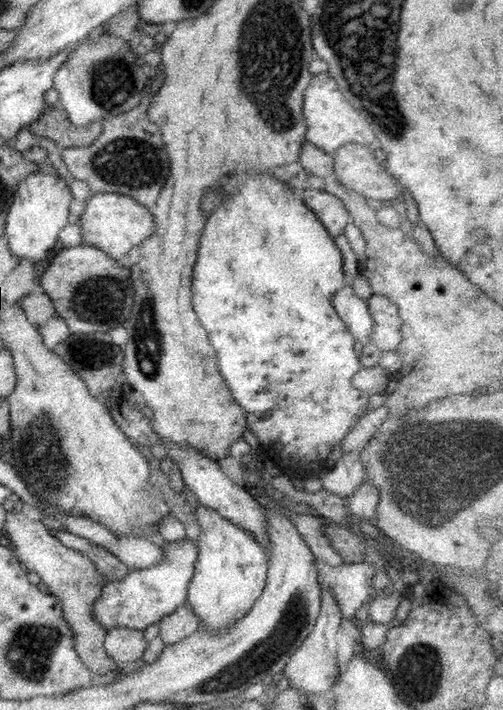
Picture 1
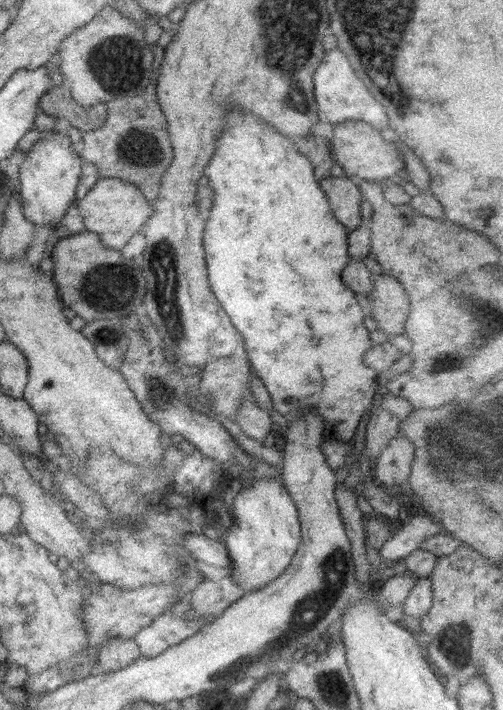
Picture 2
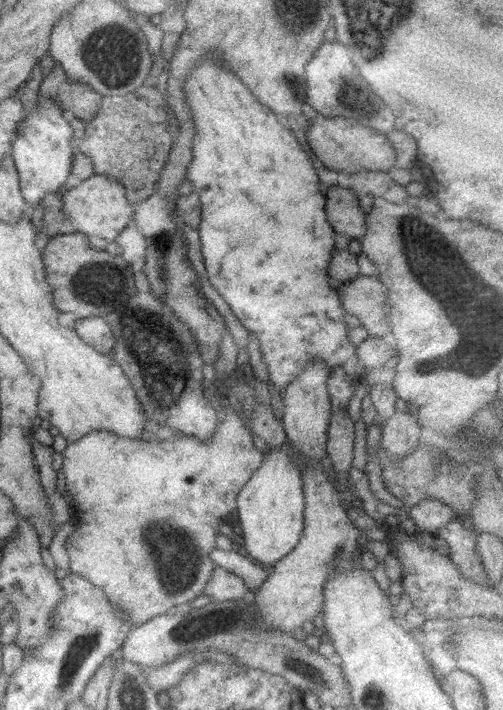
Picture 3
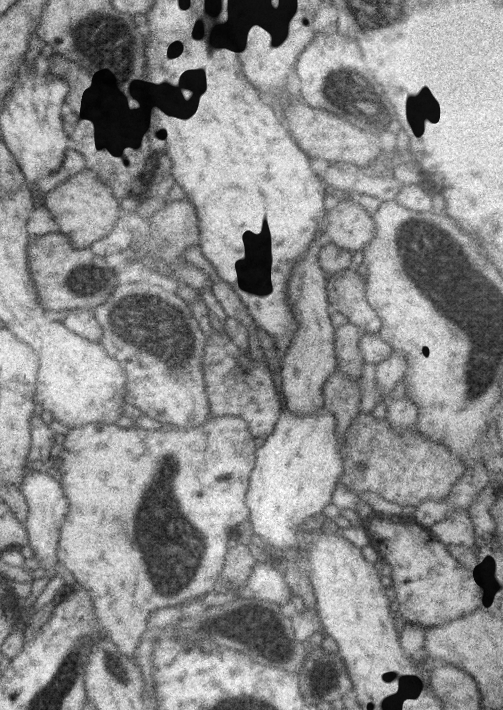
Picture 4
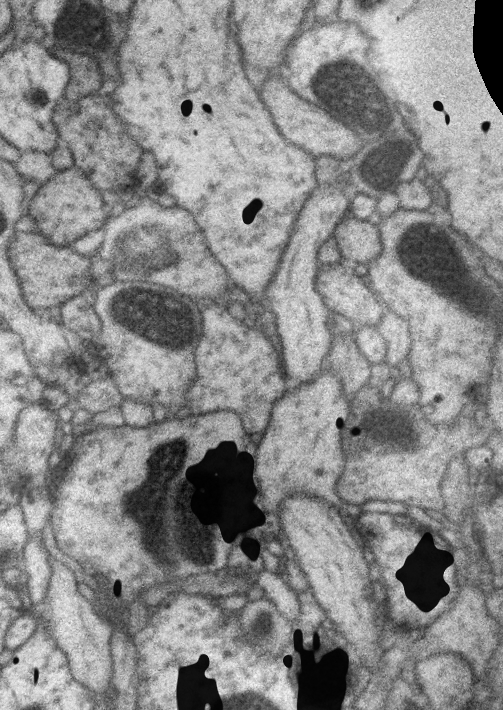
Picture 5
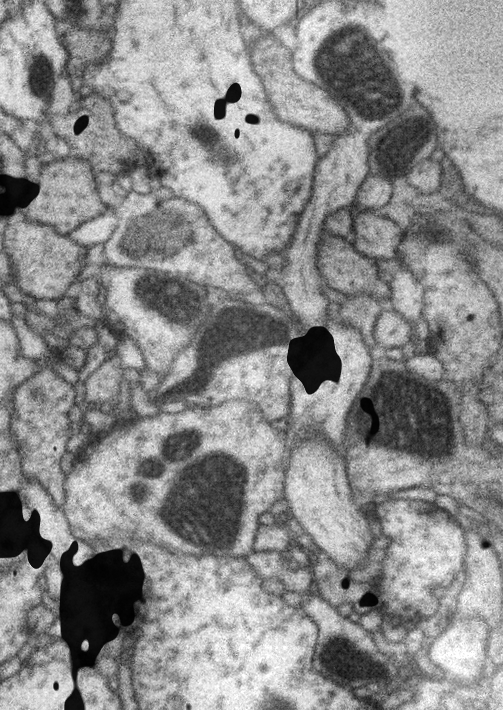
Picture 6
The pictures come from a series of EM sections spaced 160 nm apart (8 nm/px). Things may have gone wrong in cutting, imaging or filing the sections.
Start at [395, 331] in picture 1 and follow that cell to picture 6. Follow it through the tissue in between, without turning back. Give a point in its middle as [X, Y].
[343, 270]

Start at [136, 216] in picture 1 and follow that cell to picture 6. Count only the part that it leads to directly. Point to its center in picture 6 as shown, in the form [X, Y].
[65, 194]

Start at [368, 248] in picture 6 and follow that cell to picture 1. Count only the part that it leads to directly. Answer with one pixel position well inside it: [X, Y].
[331, 211]

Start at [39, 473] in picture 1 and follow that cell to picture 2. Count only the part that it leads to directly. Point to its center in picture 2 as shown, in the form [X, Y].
[86, 404]

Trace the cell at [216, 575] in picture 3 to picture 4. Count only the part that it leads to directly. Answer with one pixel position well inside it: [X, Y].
[237, 565]

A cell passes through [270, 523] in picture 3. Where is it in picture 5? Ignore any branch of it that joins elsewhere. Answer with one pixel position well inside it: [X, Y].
[300, 452]

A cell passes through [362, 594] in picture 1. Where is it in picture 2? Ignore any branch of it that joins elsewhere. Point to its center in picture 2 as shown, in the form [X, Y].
[417, 528]

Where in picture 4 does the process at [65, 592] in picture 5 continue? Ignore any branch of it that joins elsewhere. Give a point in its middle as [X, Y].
[113, 685]

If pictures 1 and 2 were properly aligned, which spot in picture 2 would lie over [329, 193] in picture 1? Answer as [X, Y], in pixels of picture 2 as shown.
[344, 175]

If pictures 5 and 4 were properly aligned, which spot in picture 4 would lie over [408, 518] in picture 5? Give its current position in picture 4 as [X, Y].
[408, 518]

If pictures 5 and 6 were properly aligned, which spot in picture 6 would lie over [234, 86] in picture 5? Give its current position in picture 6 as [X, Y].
[243, 74]

